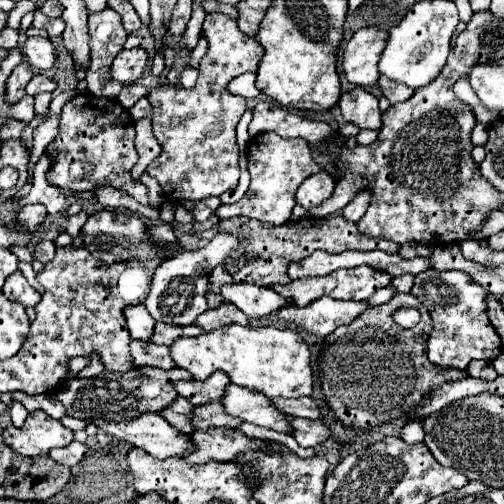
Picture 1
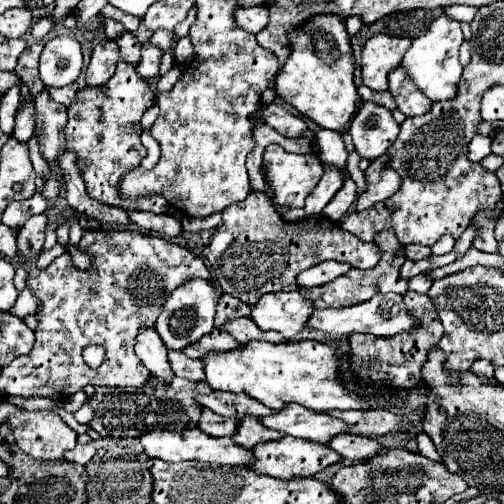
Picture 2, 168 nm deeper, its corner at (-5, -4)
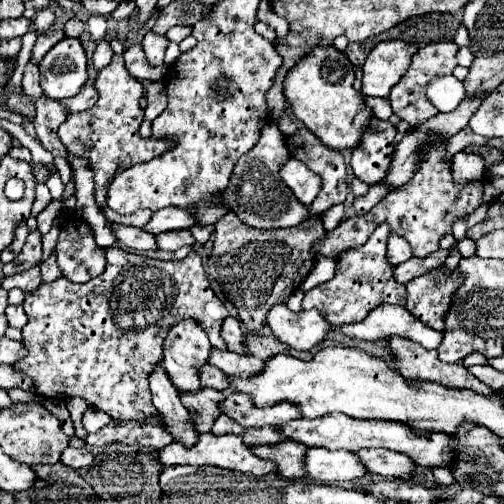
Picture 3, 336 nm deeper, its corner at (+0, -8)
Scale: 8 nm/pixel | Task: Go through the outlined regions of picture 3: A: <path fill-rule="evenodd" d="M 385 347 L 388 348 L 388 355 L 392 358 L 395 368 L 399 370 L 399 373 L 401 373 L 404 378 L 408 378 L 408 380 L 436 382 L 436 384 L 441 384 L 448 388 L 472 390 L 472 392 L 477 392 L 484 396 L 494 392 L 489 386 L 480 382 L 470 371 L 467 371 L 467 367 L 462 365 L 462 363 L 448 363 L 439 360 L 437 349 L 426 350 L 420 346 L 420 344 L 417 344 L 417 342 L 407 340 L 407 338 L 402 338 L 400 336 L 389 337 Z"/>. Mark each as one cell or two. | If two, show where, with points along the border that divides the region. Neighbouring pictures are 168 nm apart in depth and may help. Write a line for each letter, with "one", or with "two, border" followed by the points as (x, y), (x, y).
A: one

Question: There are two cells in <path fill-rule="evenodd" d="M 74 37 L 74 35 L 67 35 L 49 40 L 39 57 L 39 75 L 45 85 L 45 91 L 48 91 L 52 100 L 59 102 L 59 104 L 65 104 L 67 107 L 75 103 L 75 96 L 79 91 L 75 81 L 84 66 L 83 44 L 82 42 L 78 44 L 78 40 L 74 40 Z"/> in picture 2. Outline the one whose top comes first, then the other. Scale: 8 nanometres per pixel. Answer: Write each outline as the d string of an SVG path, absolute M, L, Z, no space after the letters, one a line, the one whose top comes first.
M74 35L61 36L49 40L39 57L39 75L45 87L61 88L75 83L83 68L82 42L74 40Z
M70 83L61 88L45 87L45 91L48 91L48 95L51 95L52 100L68 107L75 103L75 96L77 96L79 88L77 83Z

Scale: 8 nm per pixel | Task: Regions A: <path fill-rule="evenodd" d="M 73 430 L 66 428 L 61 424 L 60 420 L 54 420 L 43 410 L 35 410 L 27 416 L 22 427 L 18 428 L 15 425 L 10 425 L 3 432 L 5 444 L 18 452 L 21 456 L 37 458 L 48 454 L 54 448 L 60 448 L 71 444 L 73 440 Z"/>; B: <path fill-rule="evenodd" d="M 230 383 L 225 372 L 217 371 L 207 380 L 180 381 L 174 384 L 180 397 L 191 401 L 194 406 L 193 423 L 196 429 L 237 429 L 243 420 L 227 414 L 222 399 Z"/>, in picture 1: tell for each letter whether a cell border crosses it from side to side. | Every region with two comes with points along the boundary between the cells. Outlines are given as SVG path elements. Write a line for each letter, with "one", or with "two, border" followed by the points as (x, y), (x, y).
A: one
B: two, border (221, 401), (214, 400), (194, 407)

